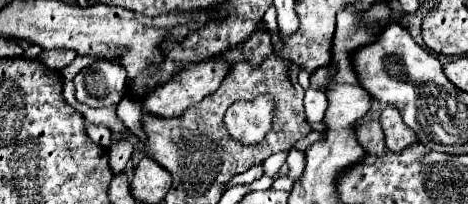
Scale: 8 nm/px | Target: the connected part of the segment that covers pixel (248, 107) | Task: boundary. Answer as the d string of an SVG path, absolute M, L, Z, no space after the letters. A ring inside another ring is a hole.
M267 93L257 95L251 101L237 101L225 113L225 127L235 141L243 145L257 145L271 131L275 111L277 103Z

